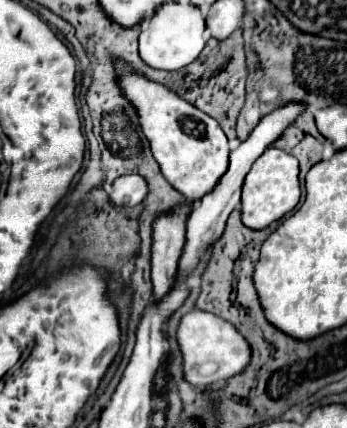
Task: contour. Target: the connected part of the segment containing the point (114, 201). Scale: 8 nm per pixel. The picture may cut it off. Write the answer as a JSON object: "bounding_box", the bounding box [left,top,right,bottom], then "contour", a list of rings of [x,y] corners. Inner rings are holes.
{"bounding_box":[108,175,148,207],"contour":[[[122,175],[112,183],[108,203],[114,207],[134,207],[148,191],[146,181],[140,175]]]}

